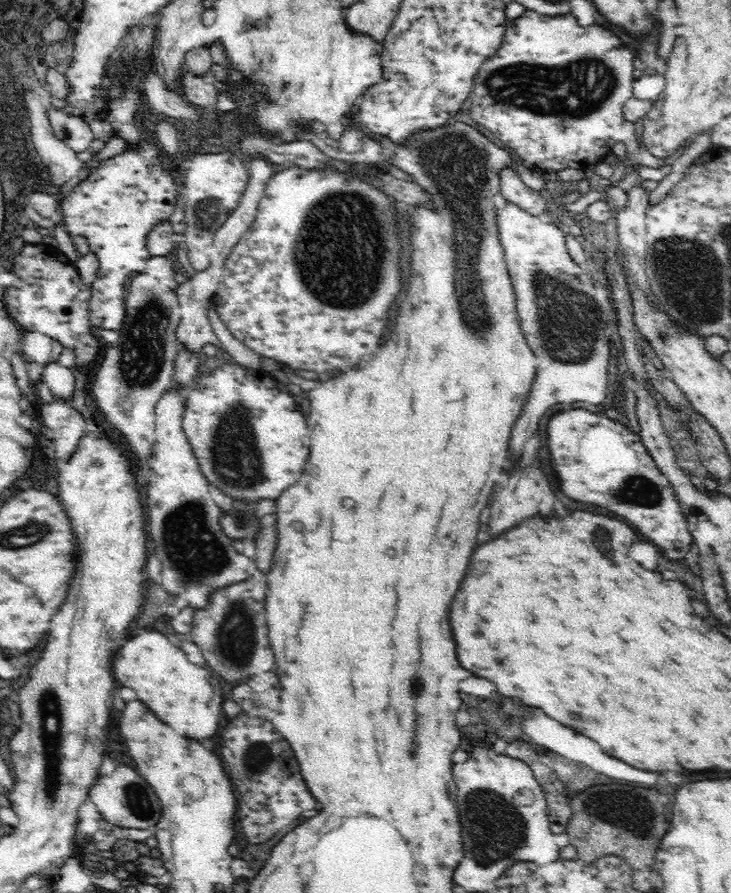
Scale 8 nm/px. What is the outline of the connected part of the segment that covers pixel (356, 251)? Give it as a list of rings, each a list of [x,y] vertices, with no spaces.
[[[346,162],[346,168],[335,168],[328,164],[324,168],[300,168],[291,166],[277,172],[267,184],[265,195],[261,198],[258,214],[248,230],[240,236],[240,240],[233,246],[231,255],[226,259],[226,270],[224,278],[218,286],[218,294],[215,296],[215,310],[220,320],[226,324],[228,330],[262,357],[272,358],[282,364],[294,368],[294,370],[308,370],[308,372],[328,372],[328,368],[344,368],[344,364],[356,364],[360,356],[364,356],[364,348],[380,336],[380,328],[384,328],[384,312],[388,312],[388,300],[396,296],[396,260],[400,260],[400,244],[396,244],[396,216],[400,216],[396,202],[386,196],[382,190],[374,188],[372,184],[360,182],[368,180],[368,176],[378,174],[378,168],[369,164],[357,164],[357,162]]]

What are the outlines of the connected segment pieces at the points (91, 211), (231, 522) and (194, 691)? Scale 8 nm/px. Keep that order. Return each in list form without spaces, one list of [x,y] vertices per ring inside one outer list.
[[[140,124],[140,143],[138,145],[130,146],[130,143],[126,142],[126,149],[117,155],[112,156],[111,158],[102,159],[98,161],[97,167],[90,169],[87,174],[87,177],[74,187],[72,192],[70,192],[69,197],[66,197],[61,204],[63,212],[62,224],[64,228],[67,229],[67,232],[73,236],[84,236],[88,241],[90,250],[96,255],[100,262],[97,279],[92,283],[91,292],[92,296],[89,300],[89,319],[90,323],[93,326],[101,328],[102,330],[120,330],[124,324],[126,318],[125,311],[125,296],[127,295],[128,282],[131,280],[132,276],[136,276],[138,273],[146,273],[147,271],[147,262],[151,258],[151,252],[149,251],[147,245],[148,235],[152,232],[152,229],[155,229],[158,225],[161,225],[163,222],[170,222],[169,218],[172,216],[176,207],[176,195],[177,195],[177,184],[176,180],[172,176],[172,173],[166,169],[164,162],[162,161],[162,146],[158,143],[156,136],[150,130],[146,130],[143,125]]]
[[[236,500],[231,502],[230,512],[220,517],[223,531],[230,540],[255,542],[262,531],[261,516],[254,510],[255,501]]]
[[[142,632],[130,642],[126,642],[114,655],[116,680],[136,690],[138,698],[168,726],[186,732],[194,740],[210,738],[216,734],[222,718],[222,678],[211,670],[192,666],[184,650],[174,646],[160,632]]]

